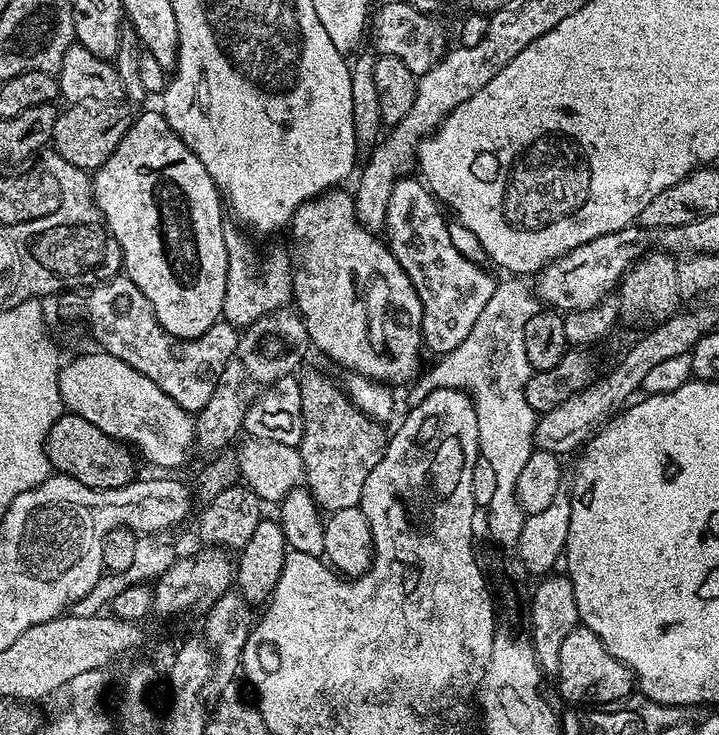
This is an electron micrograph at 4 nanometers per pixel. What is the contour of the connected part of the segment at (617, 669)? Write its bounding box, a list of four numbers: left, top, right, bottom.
[554,626,634,706]

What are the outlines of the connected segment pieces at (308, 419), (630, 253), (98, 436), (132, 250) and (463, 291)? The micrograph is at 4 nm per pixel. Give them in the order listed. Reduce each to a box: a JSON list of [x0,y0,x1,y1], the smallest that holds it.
[[298,370,387,511],[534,226,650,314],[44,414,137,488],[94,111,228,340],[384,176,497,356]]

